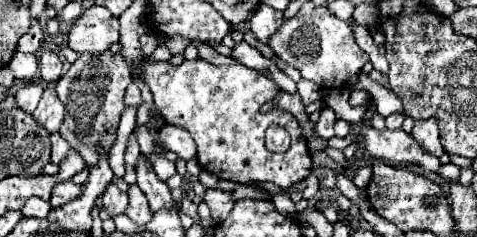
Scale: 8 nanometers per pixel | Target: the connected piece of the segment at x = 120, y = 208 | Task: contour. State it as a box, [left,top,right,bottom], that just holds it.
[102,184,128,216]

